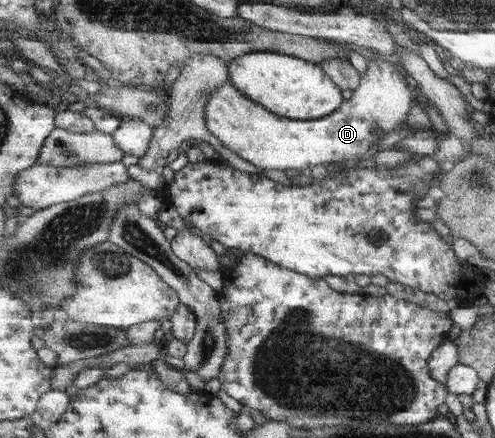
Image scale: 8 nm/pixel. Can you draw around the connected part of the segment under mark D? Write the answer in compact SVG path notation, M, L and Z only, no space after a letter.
M367 59L367 71L363 74L359 87L353 92L349 100L346 100L333 115L323 119L313 120L291 120L281 118L265 109L261 104L249 100L247 96L235 88L232 81L217 88L217 92L211 94L207 108L205 108L205 119L211 133L218 137L224 147L231 150L261 169L267 171L287 171L287 169L297 169L300 172L307 171L309 167L315 165L325 165L325 163L338 163L343 166L355 166L361 160L367 160L375 156L379 149L377 144L387 133L396 131L399 127L406 125L409 111L415 101L415 94L412 88L413 82L400 67L400 64L386 61L385 59Z

